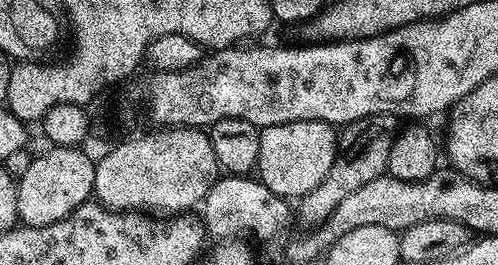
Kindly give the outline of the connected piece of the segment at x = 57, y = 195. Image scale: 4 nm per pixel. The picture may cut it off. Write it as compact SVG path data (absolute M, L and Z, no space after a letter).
M51 146L43 155L32 157L25 176L17 179L17 212L24 226L44 226L65 220L95 192L94 157L73 146Z

